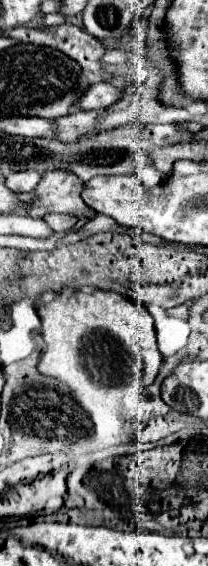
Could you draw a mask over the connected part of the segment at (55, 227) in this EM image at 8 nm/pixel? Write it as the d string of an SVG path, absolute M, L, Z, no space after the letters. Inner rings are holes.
M45 214L43 220L53 232L67 232L77 222L77 220L73 220L73 216L65 216L65 214Z

